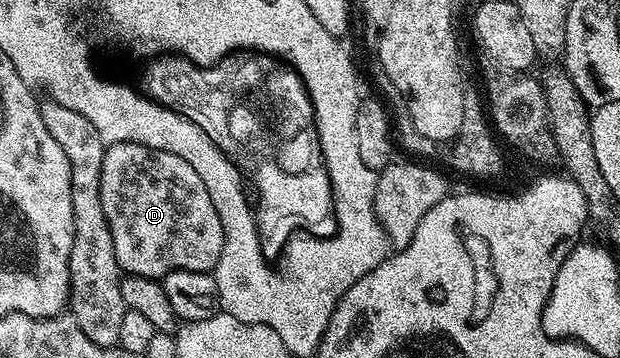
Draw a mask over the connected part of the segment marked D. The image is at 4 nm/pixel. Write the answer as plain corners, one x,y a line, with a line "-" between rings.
113,142
101,160
101,208
124,275
162,280
174,270
214,271
225,244
221,216
186,160
173,152
132,142

